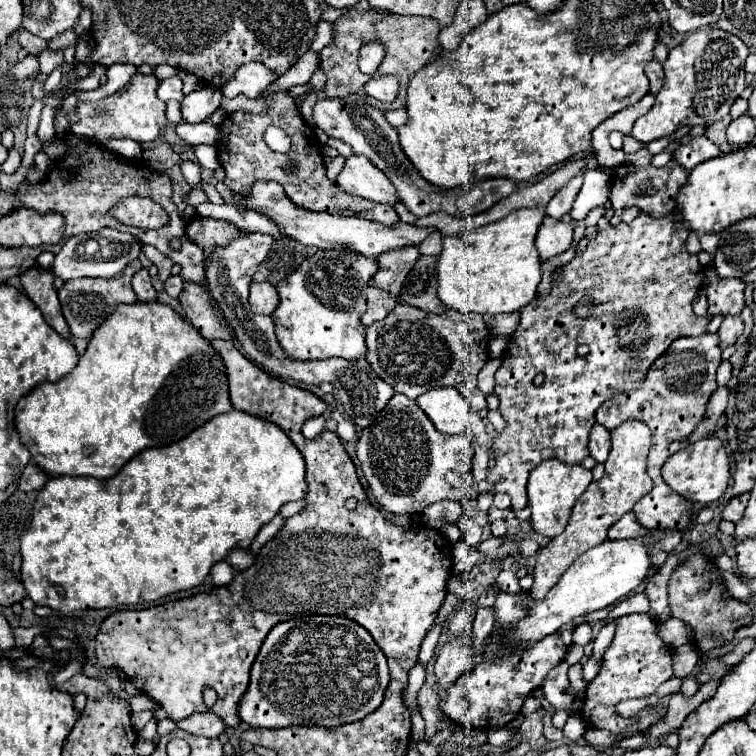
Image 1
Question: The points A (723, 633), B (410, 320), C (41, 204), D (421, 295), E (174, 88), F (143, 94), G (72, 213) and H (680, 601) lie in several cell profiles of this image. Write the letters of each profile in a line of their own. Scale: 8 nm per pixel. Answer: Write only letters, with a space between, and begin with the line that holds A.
A H
B
C G
D
E
F

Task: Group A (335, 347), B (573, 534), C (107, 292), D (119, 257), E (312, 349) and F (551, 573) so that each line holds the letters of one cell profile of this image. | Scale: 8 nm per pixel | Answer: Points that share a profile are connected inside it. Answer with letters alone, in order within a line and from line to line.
A E
B F
C
D

